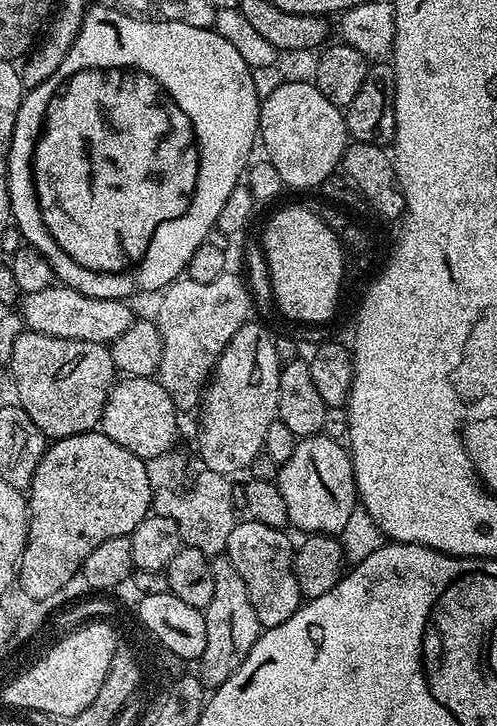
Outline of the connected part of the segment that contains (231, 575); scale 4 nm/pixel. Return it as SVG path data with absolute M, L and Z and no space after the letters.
M227 554L211 557L214 574L214 594L210 598L210 606L202 611L206 622L206 650L202 650L198 661L200 683L205 689L215 690L220 687L234 670L250 654L256 639L260 637L261 626L258 614L254 614L254 606L250 606L250 594L246 594L246 585L238 570L234 570L234 562L230 562Z

